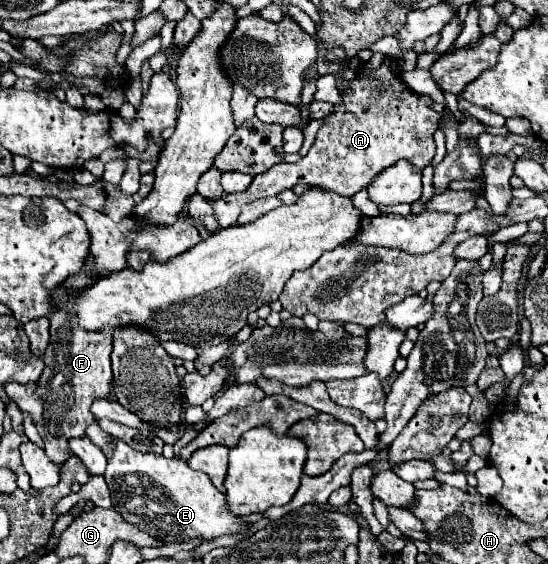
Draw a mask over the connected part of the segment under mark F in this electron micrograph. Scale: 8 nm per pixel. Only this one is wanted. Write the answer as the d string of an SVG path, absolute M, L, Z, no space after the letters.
M53 311L49 315L51 321L51 341L49 347L43 355L43 375L37 381L37 395L43 399L43 425L45 429L59 437L63 435L65 439L71 437L83 437L85 429L95 421L93 413L91 413L91 403L95 399L111 399L111 333L113 329L101 329L101 331L85 331L77 325L77 319L73 319L73 315L65 315L65 311Z

